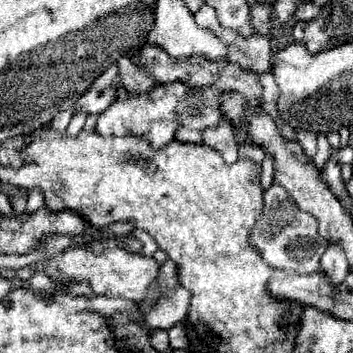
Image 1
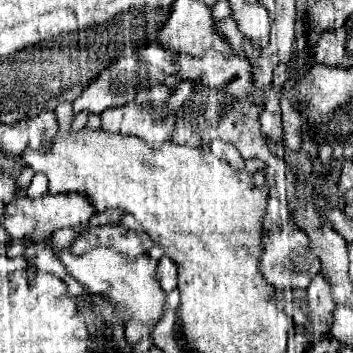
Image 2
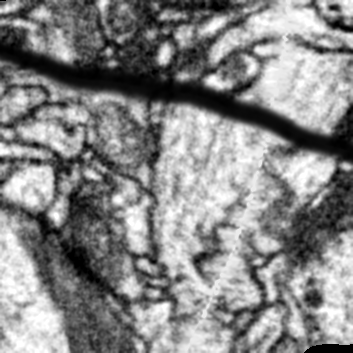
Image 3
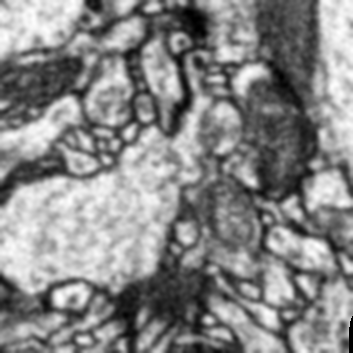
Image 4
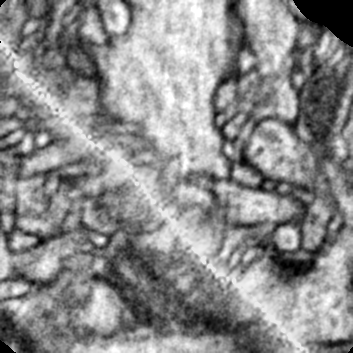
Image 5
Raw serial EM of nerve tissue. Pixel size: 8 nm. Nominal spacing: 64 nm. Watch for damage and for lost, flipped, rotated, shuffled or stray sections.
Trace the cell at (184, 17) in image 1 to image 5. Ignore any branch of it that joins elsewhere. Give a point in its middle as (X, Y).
(100, 313)

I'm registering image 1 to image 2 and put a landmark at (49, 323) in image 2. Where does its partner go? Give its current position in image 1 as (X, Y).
(67, 337)

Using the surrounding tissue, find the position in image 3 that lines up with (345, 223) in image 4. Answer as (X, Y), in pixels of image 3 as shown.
(7, 169)

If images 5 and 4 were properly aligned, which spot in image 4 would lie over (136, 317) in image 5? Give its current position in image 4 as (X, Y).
(317, 151)

